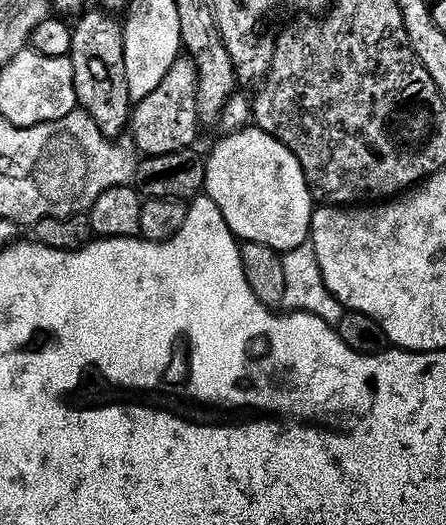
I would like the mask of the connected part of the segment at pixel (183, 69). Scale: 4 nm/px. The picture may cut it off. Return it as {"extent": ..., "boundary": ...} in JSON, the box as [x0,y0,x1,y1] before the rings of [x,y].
{"extent":[130,58,202,157],"boundary":[[[181,58],[174,62],[170,74],[162,78],[162,86],[150,94],[150,98],[139,101],[133,107],[130,121],[131,143],[145,157],[165,156],[182,152],[193,147],[196,140],[196,131],[202,128],[198,118],[198,98],[196,87],[198,86],[198,74],[194,62],[187,58]]]}

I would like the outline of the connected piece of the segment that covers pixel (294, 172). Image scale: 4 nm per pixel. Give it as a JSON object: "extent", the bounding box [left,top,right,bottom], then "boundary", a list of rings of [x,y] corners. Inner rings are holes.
{"extent":[204,128,314,254],"boundary":[[[260,128],[232,132],[213,146],[204,165],[204,192],[222,210],[237,241],[268,246],[281,254],[309,243],[314,201],[304,167],[285,144]]]}

